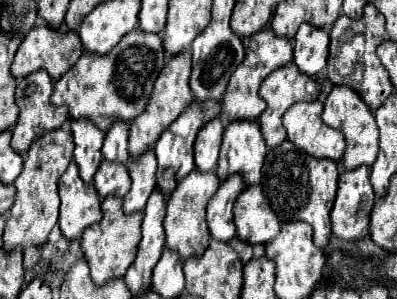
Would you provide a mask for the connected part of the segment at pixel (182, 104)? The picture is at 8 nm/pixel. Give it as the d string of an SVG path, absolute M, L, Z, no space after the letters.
M188 49L180 51L178 55L172 55L170 61L164 65L164 69L160 71L156 83L154 83L154 91L148 99L148 107L142 111L142 115L138 115L136 119L132 119L130 123L130 137L128 137L128 149L130 155L134 159L138 159L146 149L154 147L156 139L160 137L160 133L164 129L170 127L170 123L188 107L188 103L192 101L192 91L188 87L188 75L190 75L190 63L192 61L192 53Z

